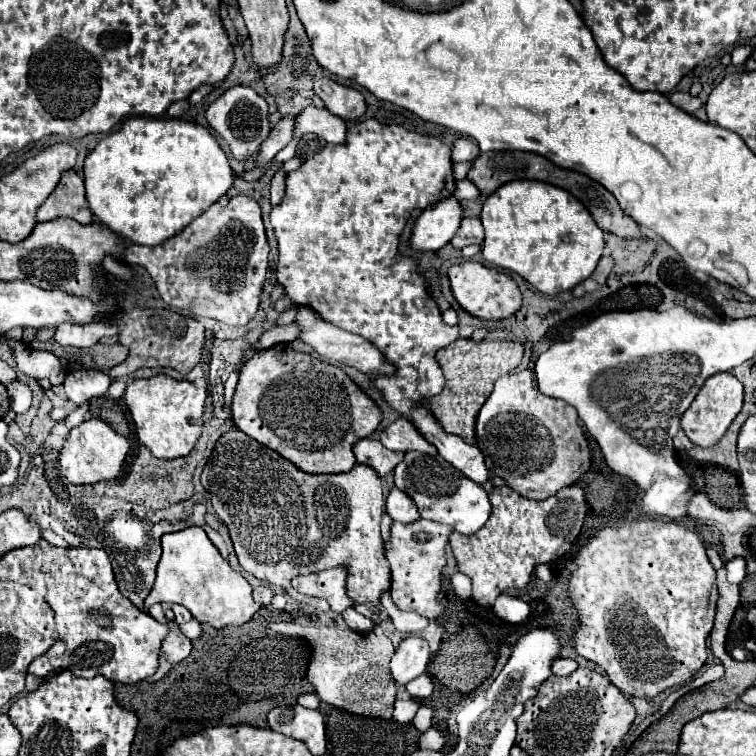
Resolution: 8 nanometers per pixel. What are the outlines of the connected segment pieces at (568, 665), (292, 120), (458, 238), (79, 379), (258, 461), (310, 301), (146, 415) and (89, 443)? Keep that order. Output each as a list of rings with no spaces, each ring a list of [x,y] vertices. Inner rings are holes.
[[[560,659],[560,661],[556,661],[554,667],[552,667],[554,675],[570,675],[570,673],[574,673],[576,669],[578,669],[578,663],[576,663],[574,659]]]
[[[286,115],[272,127],[268,139],[262,143],[262,149],[258,153],[258,165],[270,161],[280,149],[284,149],[292,141],[294,125],[296,125],[296,117],[294,115]]]
[[[466,217],[460,221],[460,227],[456,231],[456,235],[452,237],[450,245],[454,245],[456,249],[462,249],[466,245],[474,245],[474,243],[482,243],[484,241],[484,227],[480,223],[478,217]]]
[[[76,369],[70,371],[64,379],[64,389],[66,389],[66,397],[68,401],[72,401],[74,405],[84,405],[86,401],[100,397],[108,391],[112,383],[112,377],[96,371],[96,369]]]
[[[230,429],[218,439],[202,471],[200,481],[210,495],[216,515],[230,529],[230,539],[234,543],[234,551],[240,565],[248,573],[258,577],[262,583],[278,585],[288,595],[292,595],[298,603],[318,607],[322,611],[328,611],[328,603],[324,599],[306,597],[294,591],[290,581],[296,575],[306,575],[306,573],[332,569],[332,567],[344,567],[348,571],[346,591],[348,591],[348,597],[356,603],[374,603],[390,587],[390,563],[384,555],[384,541],[380,537],[380,517],[384,511],[384,495],[382,495],[380,477],[374,475],[370,467],[354,465],[354,469],[348,473],[308,475],[296,469],[290,461],[286,461],[276,451],[248,437],[246,433],[238,429]]]
[[[366,119],[350,125],[342,145],[326,145],[312,159],[304,161],[300,169],[286,175],[286,195],[280,205],[272,207],[270,221],[278,237],[280,259],[276,267],[278,283],[284,285],[292,303],[314,309],[324,321],[344,327],[376,343],[376,347],[396,365],[396,375],[376,377],[376,389],[384,399],[404,417],[410,417],[416,429],[436,445],[438,453],[462,471],[468,479],[484,485],[490,471],[484,463],[482,451],[468,445],[456,435],[448,435],[438,427],[436,419],[422,407],[422,399],[442,391],[444,375],[434,359],[436,351],[458,339],[458,327],[442,323],[442,315],[426,293],[426,281],[416,273],[412,259],[398,255],[398,235],[402,233],[414,209],[426,209],[440,199],[454,193],[456,179],[452,175],[450,147],[434,137],[408,131],[400,125],[382,125],[376,119]]]
[[[168,375],[134,379],[128,383],[123,399],[136,425],[136,435],[158,459],[176,459],[188,455],[200,433],[206,391],[200,391],[190,381],[176,381]]]
[[[88,419],[70,431],[64,449],[60,451],[60,469],[66,475],[66,479],[74,485],[86,485],[86,483],[92,485],[96,481],[110,481],[120,473],[128,451],[130,443],[124,435],[118,435],[102,419]]]

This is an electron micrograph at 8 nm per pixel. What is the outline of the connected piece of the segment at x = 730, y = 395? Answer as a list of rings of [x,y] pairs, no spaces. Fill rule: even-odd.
[[[732,373],[712,375],[702,385],[702,389],[698,391],[698,397],[688,407],[688,411],[680,417],[680,427],[684,429],[684,433],[688,435],[688,439],[694,445],[712,447],[712,445],[716,445],[722,439],[722,435],[726,433],[726,429],[730,427],[730,423],[734,421],[734,417],[740,413],[740,409],[742,409],[742,397],[744,397],[742,395],[742,383]]]

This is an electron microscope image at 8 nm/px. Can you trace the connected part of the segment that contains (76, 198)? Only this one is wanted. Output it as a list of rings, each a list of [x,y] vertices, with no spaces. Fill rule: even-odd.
[[[74,169],[62,173],[58,187],[36,211],[38,221],[50,221],[56,217],[70,217],[82,225],[92,223],[92,213],[84,195],[84,181]]]

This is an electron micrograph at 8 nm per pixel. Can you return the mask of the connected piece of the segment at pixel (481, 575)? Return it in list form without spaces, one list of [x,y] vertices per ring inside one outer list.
[[[578,485],[560,489],[544,501],[526,499],[510,487],[494,487],[490,503],[492,515],[480,531],[474,535],[462,535],[458,531],[450,533],[450,547],[458,571],[472,579],[472,599],[484,607],[492,607],[496,597],[506,589],[524,589],[538,563],[552,563],[568,553],[586,517],[584,489]]]

